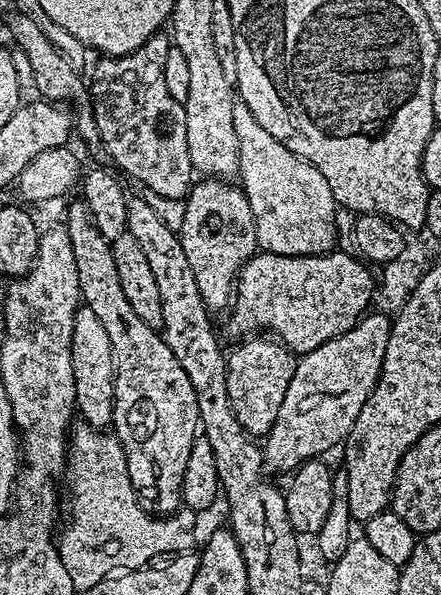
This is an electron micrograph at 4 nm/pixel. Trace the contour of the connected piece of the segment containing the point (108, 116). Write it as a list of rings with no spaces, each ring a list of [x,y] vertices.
[[[159,31],[131,54],[98,59],[101,61],[94,66],[93,81],[90,79],[87,87],[93,101],[93,117],[99,126],[101,143],[104,151],[109,151],[110,158],[118,164],[116,167],[126,177],[129,175],[131,179],[137,180],[138,185],[150,187],[166,198],[184,201],[195,183],[195,173],[191,158],[187,154],[185,106],[171,98],[167,82],[163,78],[163,62],[167,62],[169,47],[170,37],[164,31]]]

